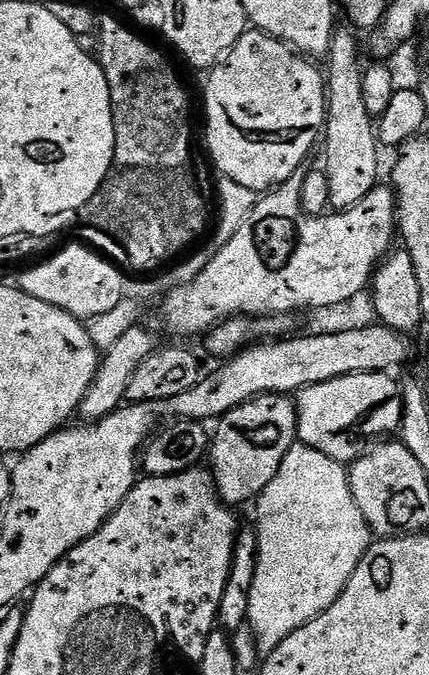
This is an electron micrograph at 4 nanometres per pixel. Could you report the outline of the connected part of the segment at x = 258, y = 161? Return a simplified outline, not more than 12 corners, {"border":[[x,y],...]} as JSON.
{"border":[[249,30],[207,73],[208,152],[257,194],[293,179],[326,76]]}

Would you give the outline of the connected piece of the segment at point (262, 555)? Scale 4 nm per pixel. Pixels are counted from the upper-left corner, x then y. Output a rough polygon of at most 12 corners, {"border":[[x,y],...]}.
{"border":[[299,442],[254,501],[261,657],[374,542],[348,468]]}

